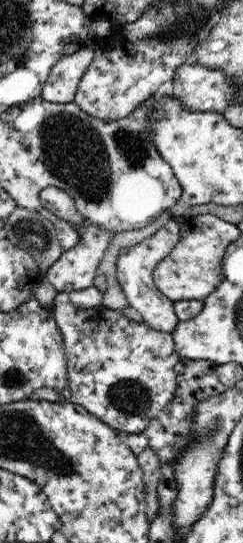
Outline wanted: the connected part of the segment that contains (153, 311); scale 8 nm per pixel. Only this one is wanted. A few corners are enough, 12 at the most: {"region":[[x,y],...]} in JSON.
{"region":[[183,216],[121,250],[117,278],[151,329],[181,320],[153,273],[178,243]]}

